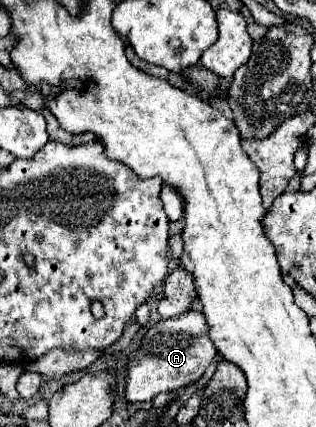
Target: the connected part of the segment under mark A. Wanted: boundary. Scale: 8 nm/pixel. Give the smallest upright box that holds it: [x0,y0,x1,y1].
[124,310,216,402]

